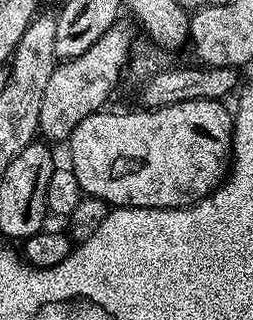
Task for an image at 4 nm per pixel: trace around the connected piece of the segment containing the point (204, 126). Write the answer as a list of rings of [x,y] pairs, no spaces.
[[[188,101],[187,103],[175,103],[162,109],[142,108],[141,113],[92,113],[87,115],[69,136],[67,148],[69,148],[69,161],[75,179],[79,179],[79,187],[86,197],[103,199],[110,207],[147,207],[148,209],[180,209],[182,205],[193,205],[208,197],[227,176],[227,170],[231,164],[233,152],[233,119],[234,114],[224,109],[221,101]]]

